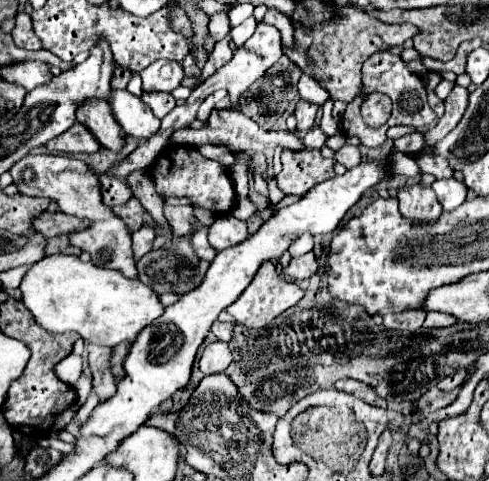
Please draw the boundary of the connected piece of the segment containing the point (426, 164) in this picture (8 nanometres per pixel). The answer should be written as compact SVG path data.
M428 151L422 155L422 159L416 159L416 161L418 161L422 173L430 173L430 175L434 175L436 179L448 179L448 177L452 177L452 173L454 173L444 159L438 159L438 157L430 155Z

